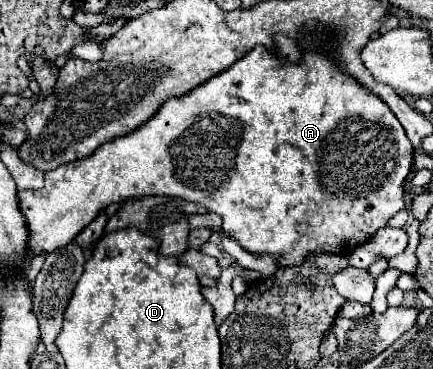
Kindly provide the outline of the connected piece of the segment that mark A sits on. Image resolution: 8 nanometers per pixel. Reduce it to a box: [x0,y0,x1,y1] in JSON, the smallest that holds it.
[18,22,414,268]

